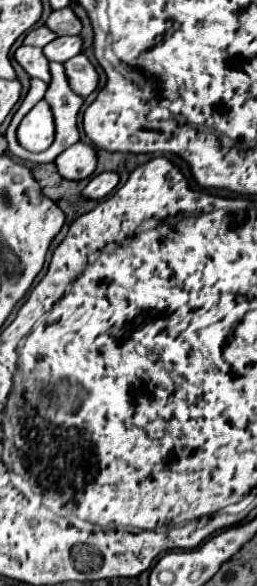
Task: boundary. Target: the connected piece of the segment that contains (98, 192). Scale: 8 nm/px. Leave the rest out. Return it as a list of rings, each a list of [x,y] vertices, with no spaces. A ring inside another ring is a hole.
[[[106,171],[106,173],[100,173],[100,175],[94,175],[88,185],[82,189],[82,197],[84,199],[90,199],[90,201],[100,201],[104,199],[114,187],[118,185],[118,175],[112,173],[112,171]]]

